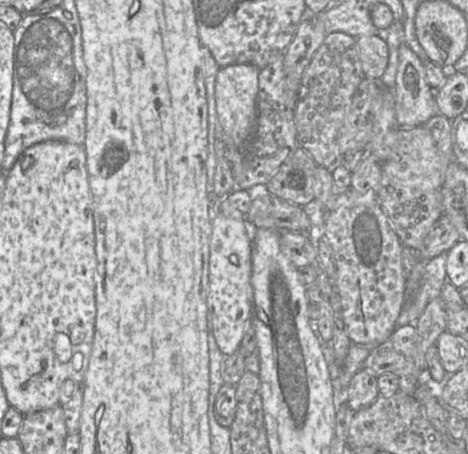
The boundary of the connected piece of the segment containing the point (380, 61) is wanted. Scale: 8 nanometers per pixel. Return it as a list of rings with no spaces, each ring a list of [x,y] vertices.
[[[367,35],[357,37],[356,44],[365,78],[381,78],[389,62],[386,41],[376,35]]]

